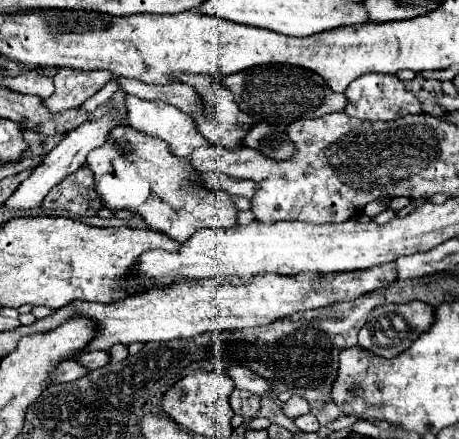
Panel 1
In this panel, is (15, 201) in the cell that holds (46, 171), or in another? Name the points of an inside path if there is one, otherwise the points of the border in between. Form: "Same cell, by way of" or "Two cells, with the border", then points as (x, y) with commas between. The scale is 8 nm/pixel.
Same cell, by way of (33, 187)

